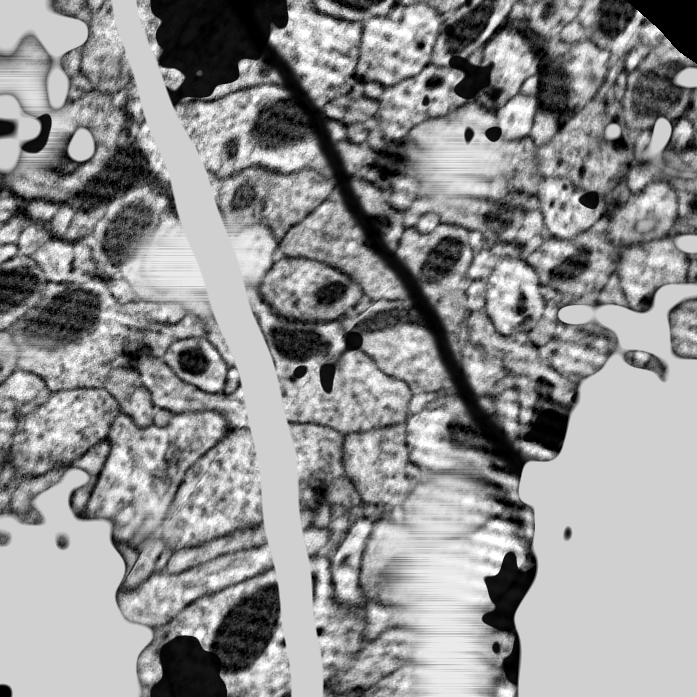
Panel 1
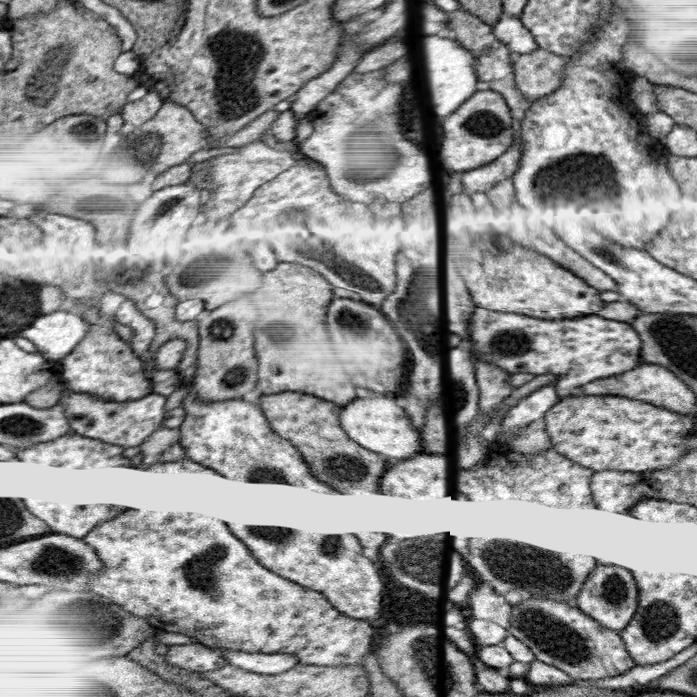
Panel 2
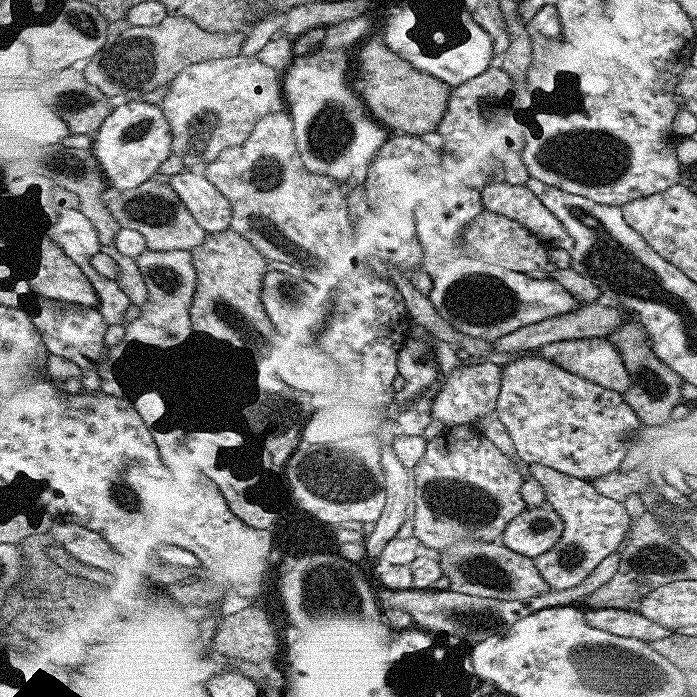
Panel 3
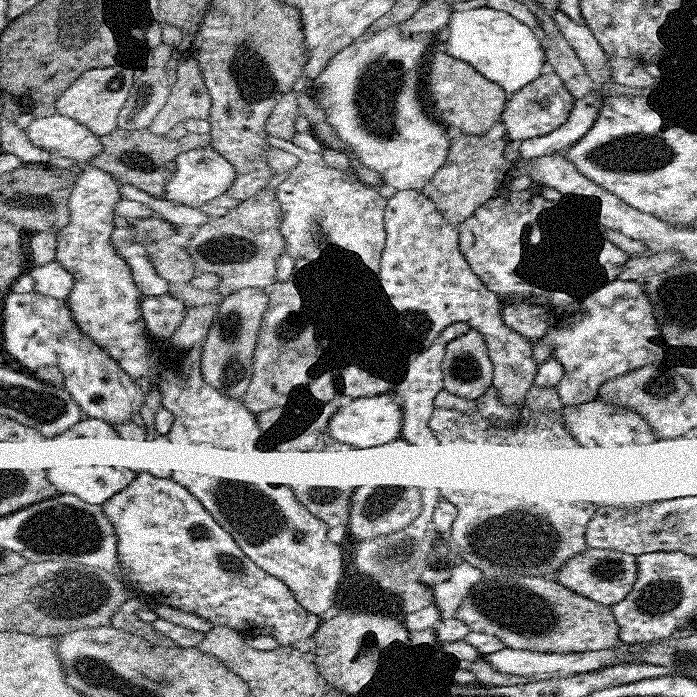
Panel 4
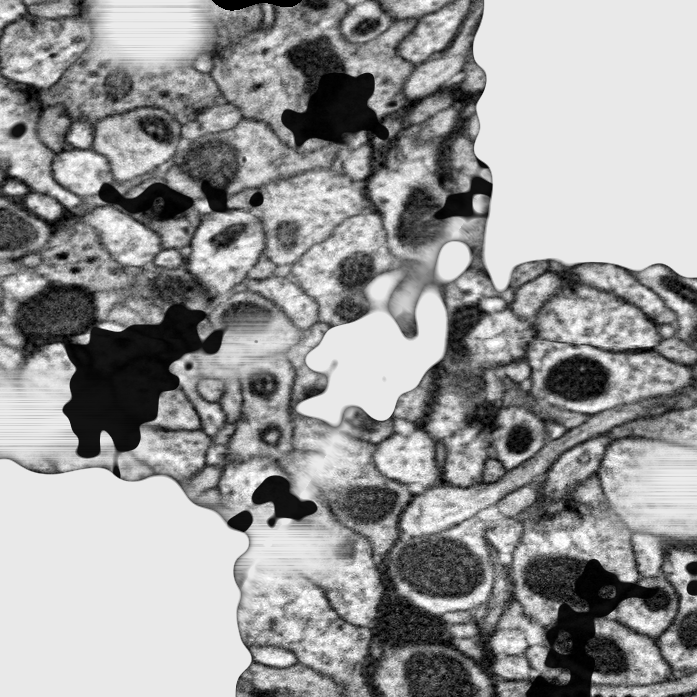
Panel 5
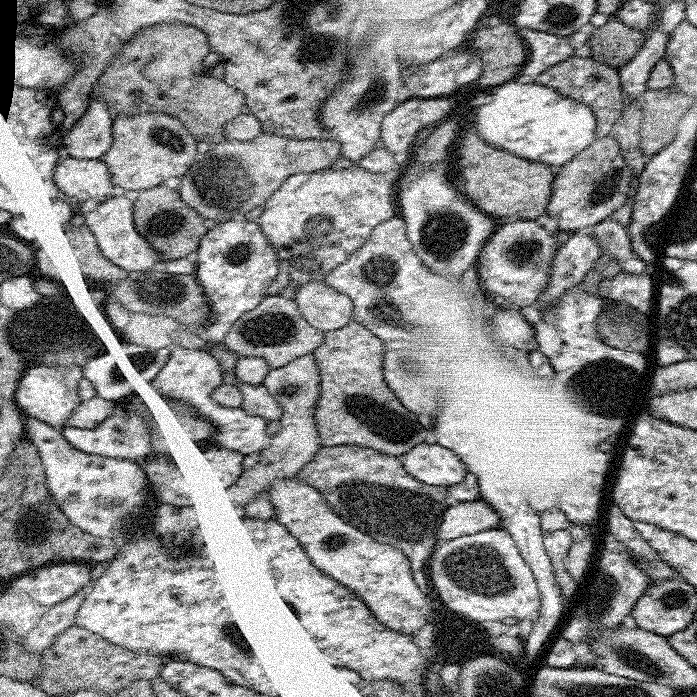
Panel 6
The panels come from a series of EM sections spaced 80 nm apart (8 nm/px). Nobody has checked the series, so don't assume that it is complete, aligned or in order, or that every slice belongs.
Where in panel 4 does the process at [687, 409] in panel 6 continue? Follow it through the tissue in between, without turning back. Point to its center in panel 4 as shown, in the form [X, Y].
[668, 403]

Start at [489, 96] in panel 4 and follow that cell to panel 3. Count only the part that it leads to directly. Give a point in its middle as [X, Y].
[412, 101]

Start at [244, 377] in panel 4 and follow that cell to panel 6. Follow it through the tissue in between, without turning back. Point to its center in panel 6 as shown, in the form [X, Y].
[297, 386]

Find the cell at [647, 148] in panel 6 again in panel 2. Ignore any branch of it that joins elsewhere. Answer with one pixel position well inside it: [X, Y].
[535, 74]

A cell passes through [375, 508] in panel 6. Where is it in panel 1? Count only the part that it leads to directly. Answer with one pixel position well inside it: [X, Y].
[249, 196]

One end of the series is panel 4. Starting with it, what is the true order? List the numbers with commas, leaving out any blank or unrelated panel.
4, 1, 2, 5, 3, 6

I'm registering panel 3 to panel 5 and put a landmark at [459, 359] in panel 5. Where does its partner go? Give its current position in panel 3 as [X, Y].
[366, 275]

